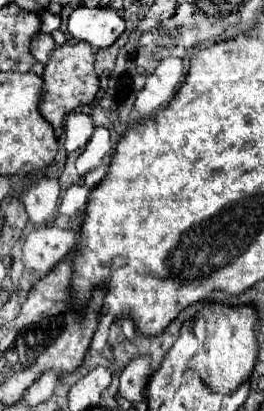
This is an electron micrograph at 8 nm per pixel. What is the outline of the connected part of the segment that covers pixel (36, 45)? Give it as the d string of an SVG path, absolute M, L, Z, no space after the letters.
M37 33L31 41L31 53L33 57L39 61L39 63L47 63L49 57L51 57L51 51L53 51L55 43L53 43L53 37L51 35L43 35L43 33Z

